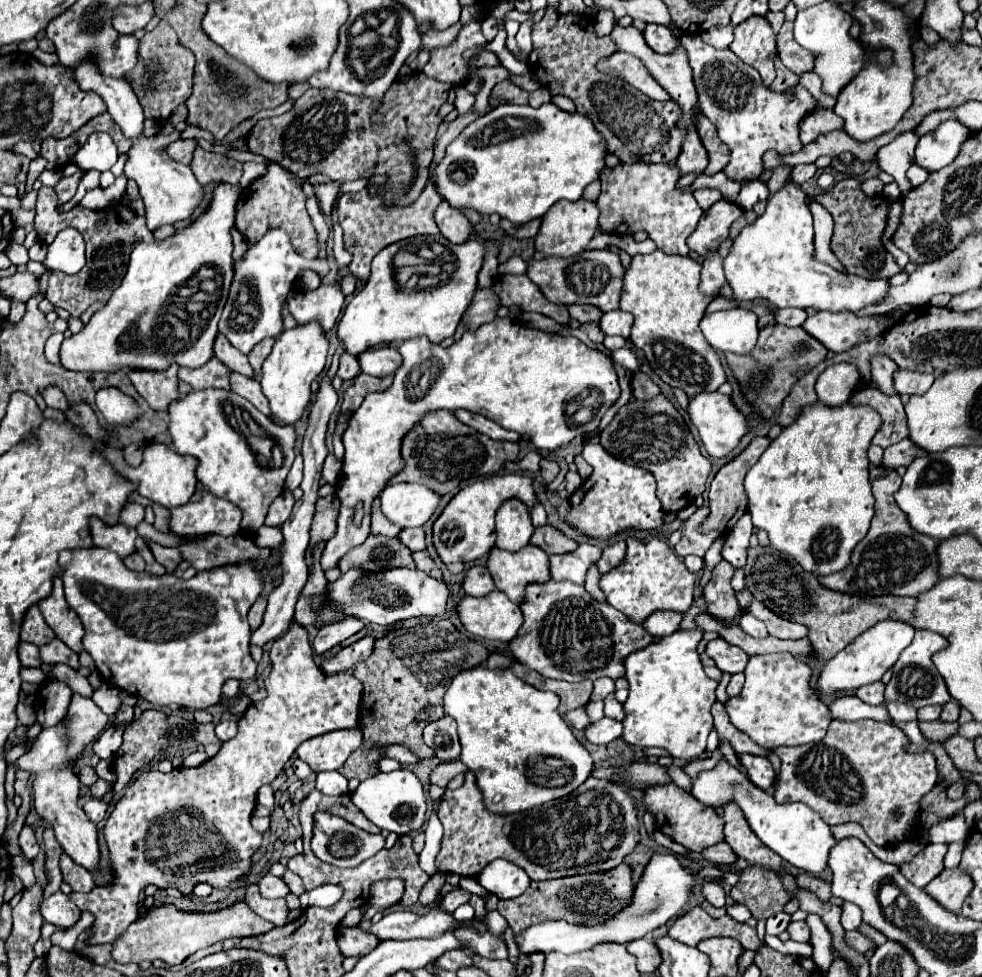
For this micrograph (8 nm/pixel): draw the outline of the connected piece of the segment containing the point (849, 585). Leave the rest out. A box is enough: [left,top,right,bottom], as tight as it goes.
[819,468,939,596]

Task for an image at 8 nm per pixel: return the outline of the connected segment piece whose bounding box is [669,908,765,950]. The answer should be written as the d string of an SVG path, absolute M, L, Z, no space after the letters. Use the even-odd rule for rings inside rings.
M693 908L689 914L675 920L675 924L669 928L669 936L681 944L697 946L705 938L737 938L745 950L757 950L765 942L759 940L757 930L749 928L747 924L735 922L729 916L713 920L705 910Z

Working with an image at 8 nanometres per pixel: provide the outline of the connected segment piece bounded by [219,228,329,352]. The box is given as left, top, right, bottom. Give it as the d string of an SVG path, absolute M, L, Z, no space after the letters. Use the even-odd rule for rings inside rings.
M269 228L265 236L259 242L251 244L247 252L233 264L233 284L219 322L219 330L241 352L249 352L263 338L279 336L283 332L281 308L285 304L285 298L293 290L293 282L301 270L319 270L319 276L327 276L329 272L327 262L301 258L293 250L289 234L285 234L285 230L281 228Z

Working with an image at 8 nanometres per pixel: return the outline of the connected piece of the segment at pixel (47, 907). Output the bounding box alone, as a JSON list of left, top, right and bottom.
[41,892,81,928]

